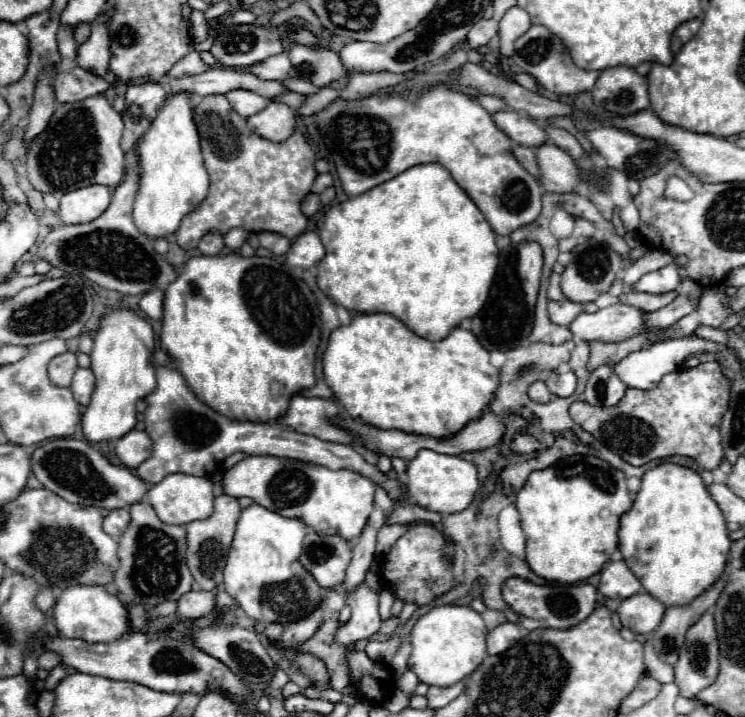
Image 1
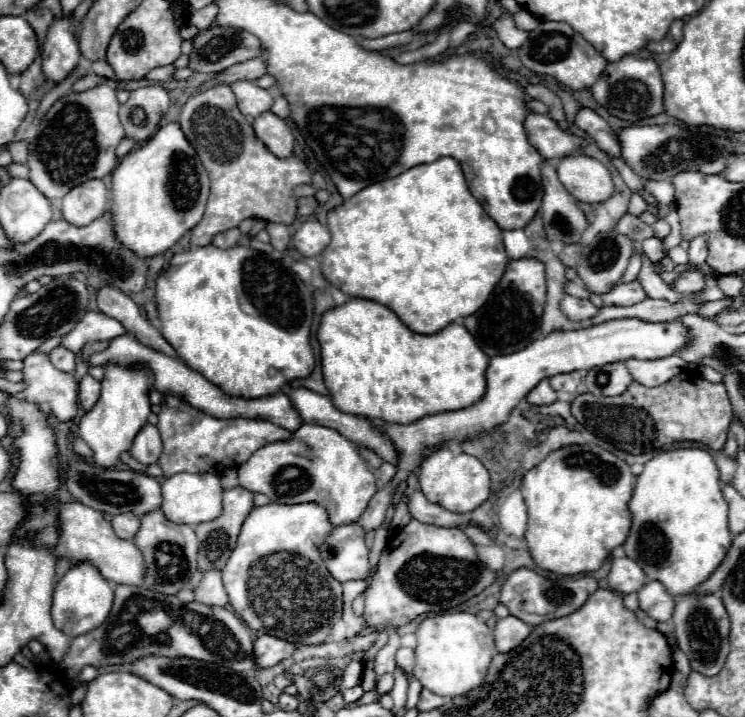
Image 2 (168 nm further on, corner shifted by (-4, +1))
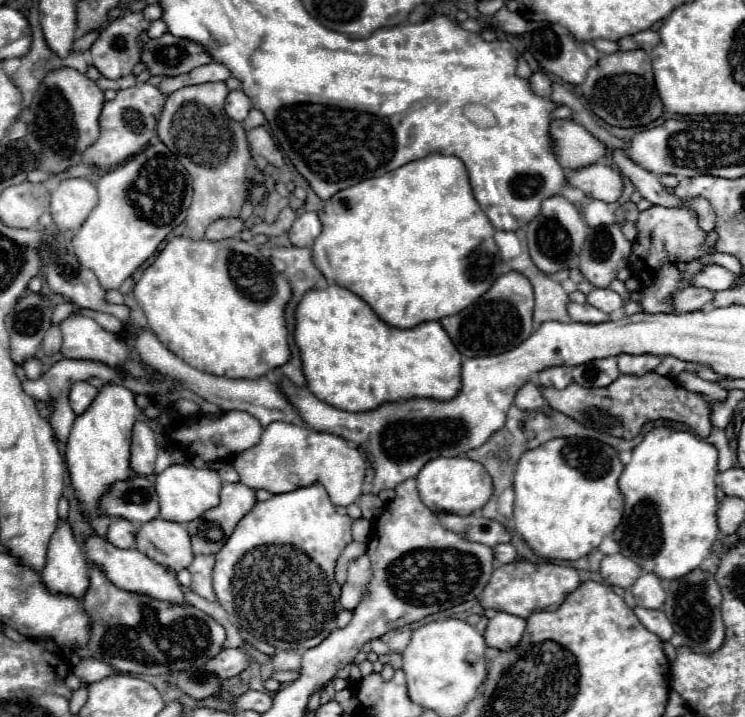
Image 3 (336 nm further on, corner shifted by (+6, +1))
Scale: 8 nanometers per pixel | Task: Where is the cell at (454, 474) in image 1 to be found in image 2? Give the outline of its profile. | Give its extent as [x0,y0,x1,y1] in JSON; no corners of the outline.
[418,441,490,513]

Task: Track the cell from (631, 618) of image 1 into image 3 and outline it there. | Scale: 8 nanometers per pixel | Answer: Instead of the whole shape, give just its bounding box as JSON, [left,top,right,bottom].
[632,573,664,609]

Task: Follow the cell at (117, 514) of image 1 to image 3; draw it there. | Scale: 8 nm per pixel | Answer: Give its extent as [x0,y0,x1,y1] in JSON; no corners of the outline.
[106,519,136,549]

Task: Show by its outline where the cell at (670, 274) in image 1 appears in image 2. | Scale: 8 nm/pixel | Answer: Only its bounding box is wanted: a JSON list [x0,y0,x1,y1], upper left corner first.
[674,271,706,295]

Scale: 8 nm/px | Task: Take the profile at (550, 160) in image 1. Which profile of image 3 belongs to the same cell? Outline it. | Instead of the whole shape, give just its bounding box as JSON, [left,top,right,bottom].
[566,163,622,203]

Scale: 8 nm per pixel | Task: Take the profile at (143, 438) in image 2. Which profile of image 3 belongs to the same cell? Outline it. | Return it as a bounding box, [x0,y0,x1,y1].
[130,423,158,475]

